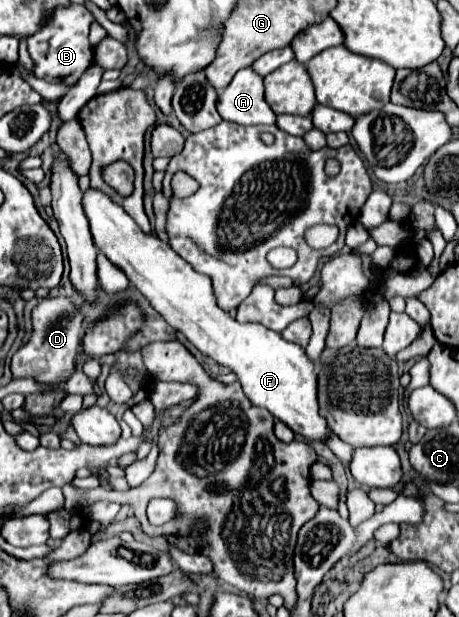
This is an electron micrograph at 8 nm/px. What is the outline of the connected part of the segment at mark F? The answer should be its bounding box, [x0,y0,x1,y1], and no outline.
[82,187,332,443]

